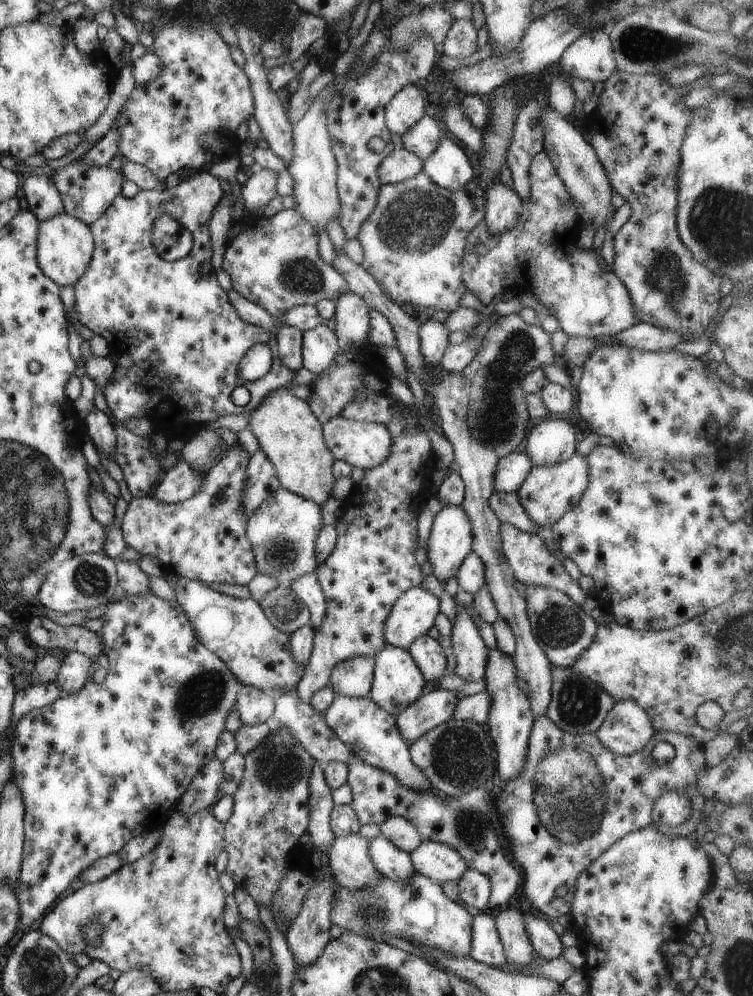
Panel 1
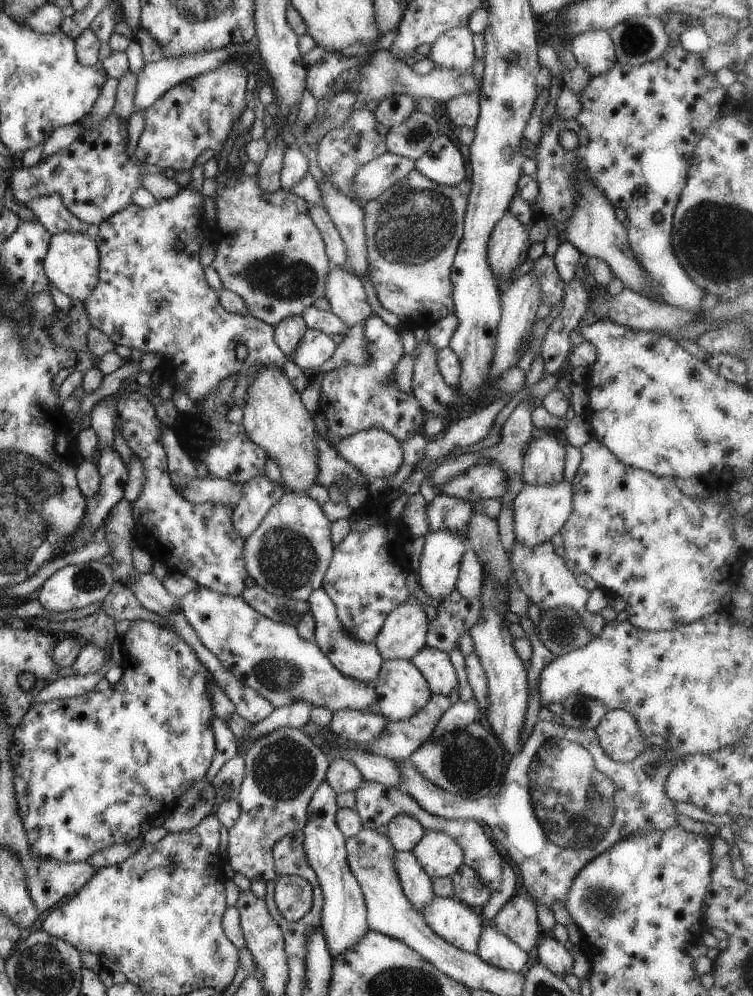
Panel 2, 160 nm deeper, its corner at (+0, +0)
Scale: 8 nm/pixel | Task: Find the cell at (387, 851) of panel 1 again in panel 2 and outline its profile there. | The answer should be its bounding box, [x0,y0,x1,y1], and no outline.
[394,851,436,910]

